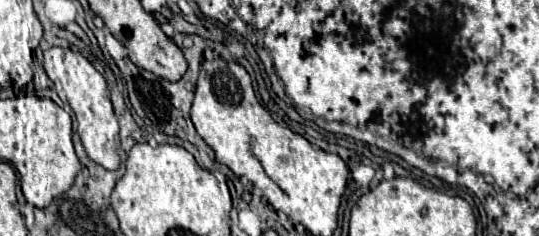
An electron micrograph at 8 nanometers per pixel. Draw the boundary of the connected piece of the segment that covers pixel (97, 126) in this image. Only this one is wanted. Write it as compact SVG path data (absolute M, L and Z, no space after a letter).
M61 47L47 49L43 65L51 79L57 79L57 75L67 77L61 87L77 117L77 131L79 131L79 137L83 141L83 147L89 159L93 159L107 171L115 171L121 163L121 157L119 157L121 143L119 143L119 125L117 125L117 117L111 107L109 87L107 87L105 77L81 53L73 53L71 49L61 49Z

